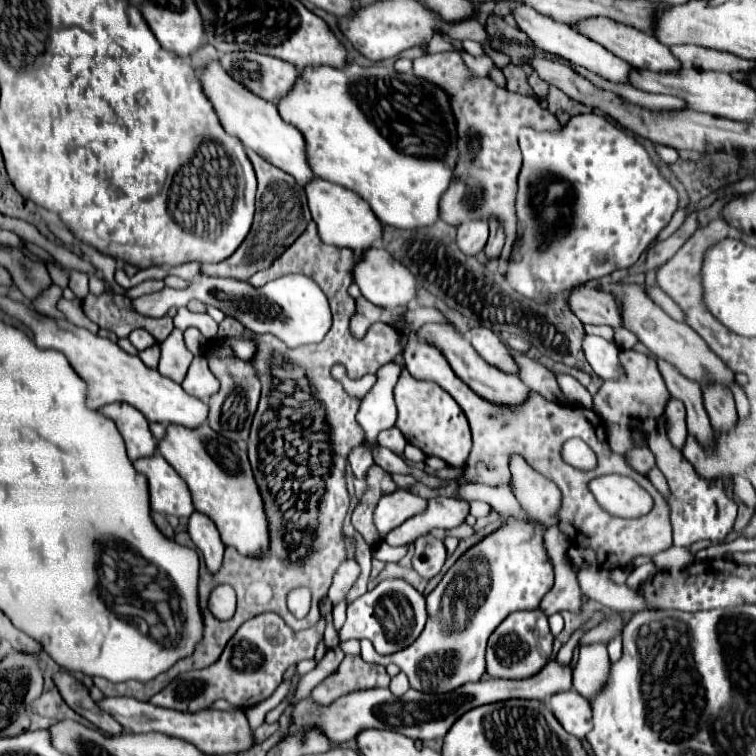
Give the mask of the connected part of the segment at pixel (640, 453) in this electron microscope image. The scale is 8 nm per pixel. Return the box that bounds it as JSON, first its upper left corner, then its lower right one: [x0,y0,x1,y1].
[625,448,655,474]

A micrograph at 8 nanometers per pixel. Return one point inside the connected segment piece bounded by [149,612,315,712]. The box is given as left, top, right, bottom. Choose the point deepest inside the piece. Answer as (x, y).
(252, 665)

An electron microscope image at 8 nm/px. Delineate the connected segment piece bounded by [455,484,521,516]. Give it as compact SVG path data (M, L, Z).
M473 484L467 490L457 490L455 498L459 500L483 500L489 506L493 506L499 514L517 514L521 516L521 504L509 490L509 486L485 486L485 484Z

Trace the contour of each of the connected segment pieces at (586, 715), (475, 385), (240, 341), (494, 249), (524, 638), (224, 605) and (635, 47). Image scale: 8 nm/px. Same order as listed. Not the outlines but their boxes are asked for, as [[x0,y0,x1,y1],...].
[[545,690,593,738],[417,324,531,406],[227,338,257,362],[485,216,505,258],[485,608,553,678],[209,584,235,620],[577,18,683,72]]

